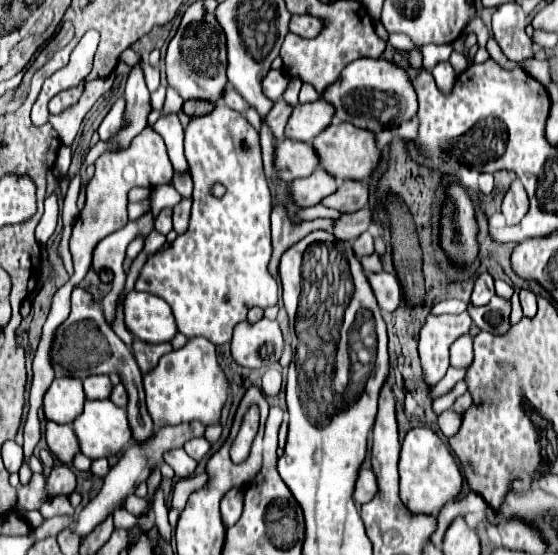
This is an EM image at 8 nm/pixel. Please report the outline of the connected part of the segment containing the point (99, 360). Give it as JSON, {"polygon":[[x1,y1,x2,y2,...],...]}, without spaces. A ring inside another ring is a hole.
{"polygon":[[76,286,72,290,72,312,70,312,68,320,56,332,56,340,54,340,54,348,52,348,52,364,58,372,68,374,68,376,76,376,76,378,86,378,90,374,112,374,112,372,118,374,128,394,126,410,134,442,142,444,142,442,152,438,154,426,152,426,152,420,150,420,148,410,146,410,140,368,138,368,130,348,114,334,110,324,104,320,100,302,96,302,80,286],[82,362,84,362,84,366,88,364,88,370,82,370]]}

